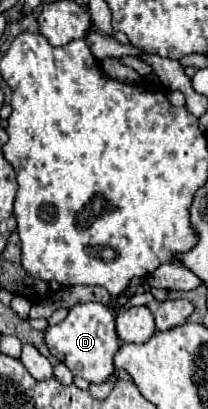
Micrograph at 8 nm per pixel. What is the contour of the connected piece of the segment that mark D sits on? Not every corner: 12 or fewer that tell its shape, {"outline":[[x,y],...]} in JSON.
{"outline":[[102,302],[78,304],[46,330],[74,376],[94,384],[116,372],[120,350]]}

